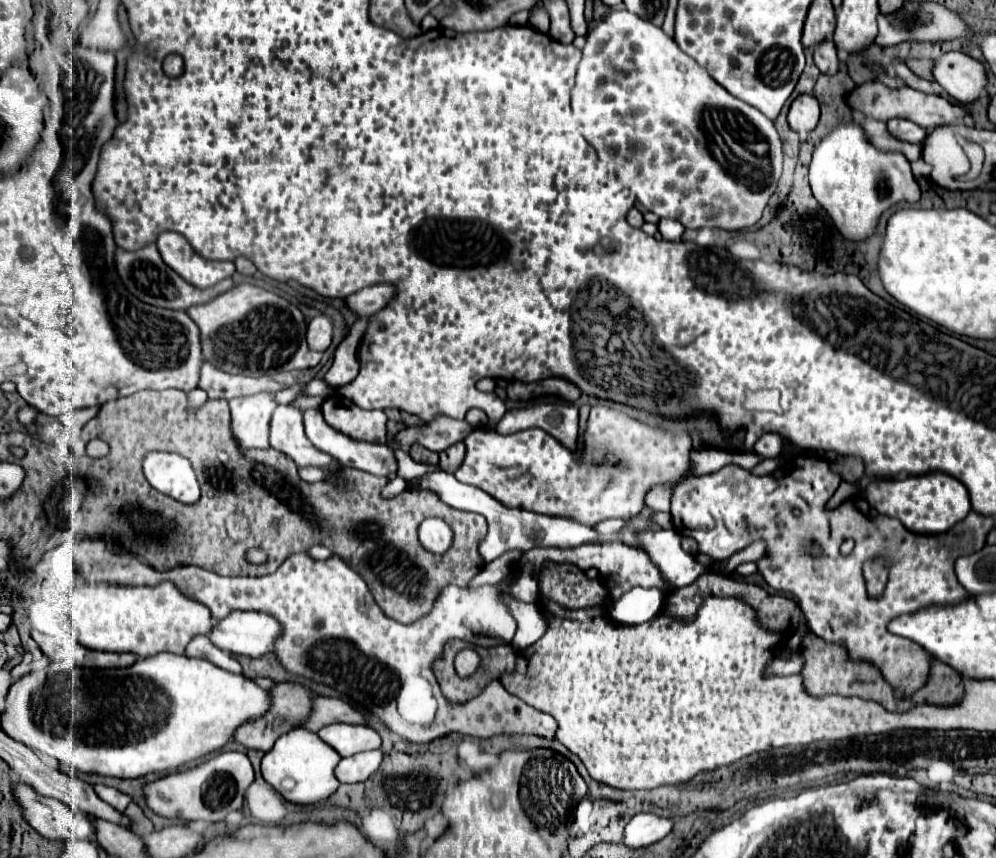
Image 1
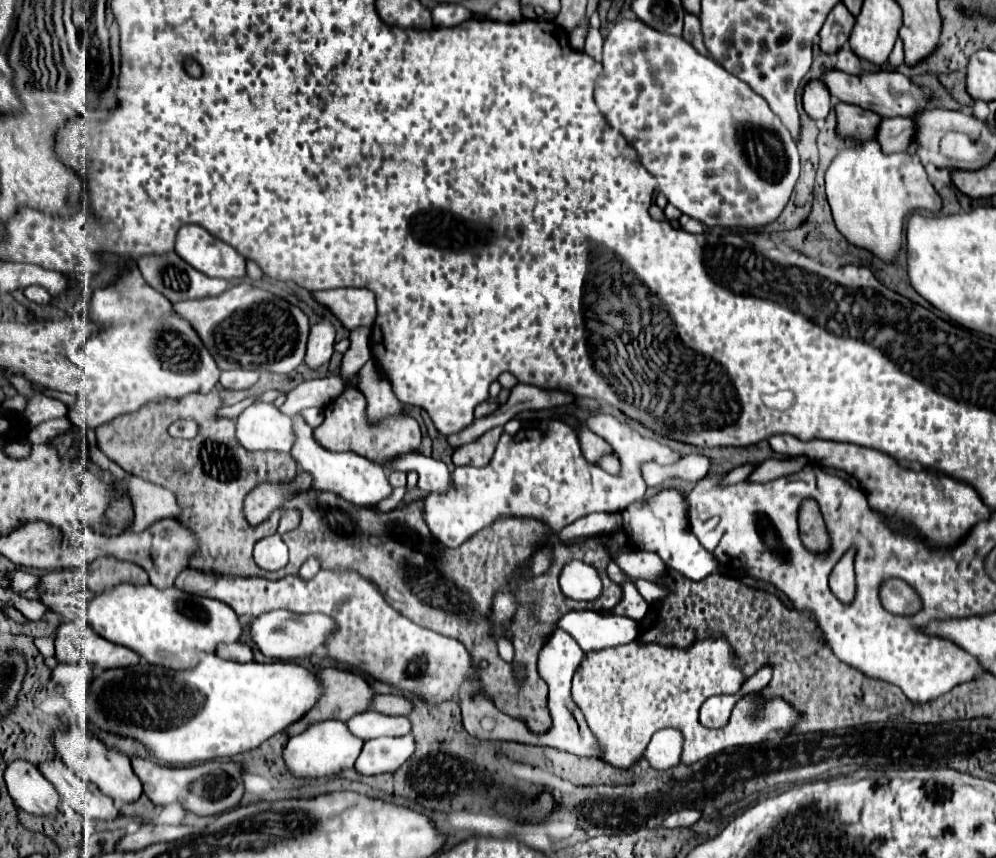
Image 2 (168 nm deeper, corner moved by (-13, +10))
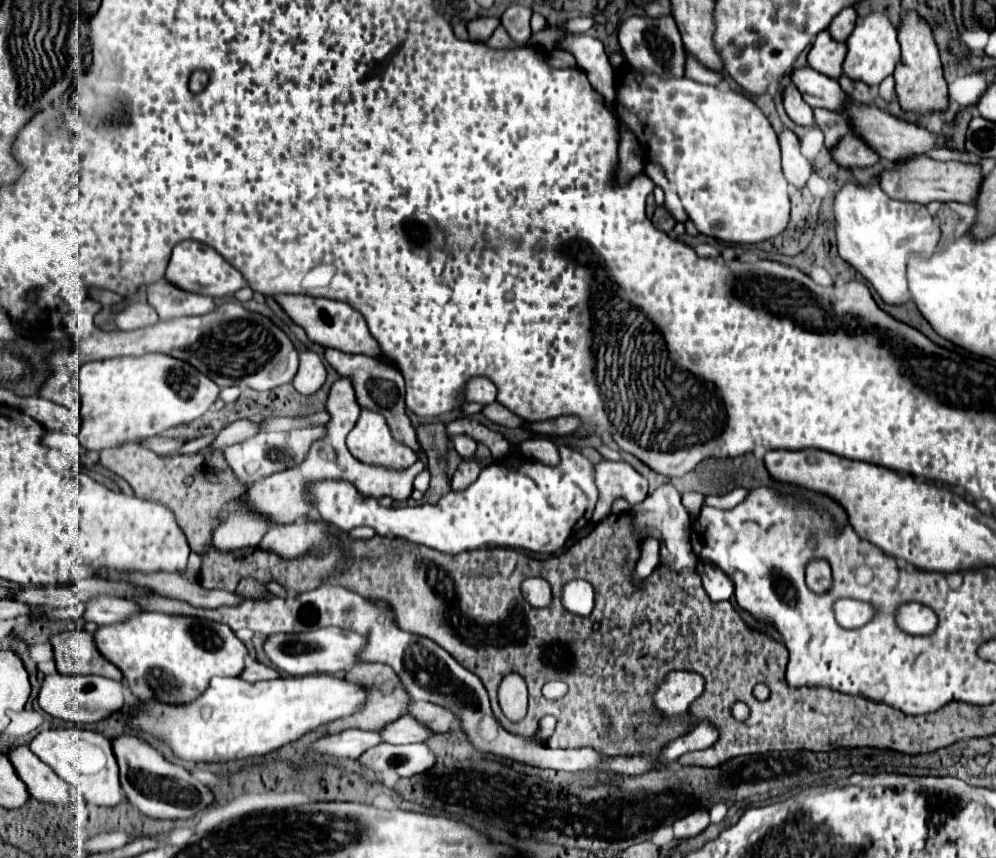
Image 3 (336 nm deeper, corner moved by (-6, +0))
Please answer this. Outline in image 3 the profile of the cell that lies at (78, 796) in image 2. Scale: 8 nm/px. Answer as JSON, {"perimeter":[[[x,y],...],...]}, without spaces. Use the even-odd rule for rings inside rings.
{"perimeter":[[[27,745],[9,749],[7,757],[13,763],[21,781],[27,785],[31,797],[61,807],[71,805],[69,785],[65,785],[65,781],[61,781],[49,765],[45,765],[37,755],[33,755]]]}

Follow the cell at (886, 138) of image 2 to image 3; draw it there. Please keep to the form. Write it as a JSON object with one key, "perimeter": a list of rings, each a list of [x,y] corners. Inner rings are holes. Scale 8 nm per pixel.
{"perimeter":[[[847,133],[837,141],[831,149],[831,157],[841,167],[873,167],[879,163],[877,153],[853,133]]]}

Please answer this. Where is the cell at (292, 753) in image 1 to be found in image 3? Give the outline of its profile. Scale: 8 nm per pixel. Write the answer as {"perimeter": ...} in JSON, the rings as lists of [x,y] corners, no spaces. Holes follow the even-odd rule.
{"perimeter":[[[345,729],[339,737],[327,735],[319,739],[313,749],[331,755],[331,757],[353,757],[359,759],[367,749],[379,745],[383,739],[377,731],[363,731],[363,729]]]}

